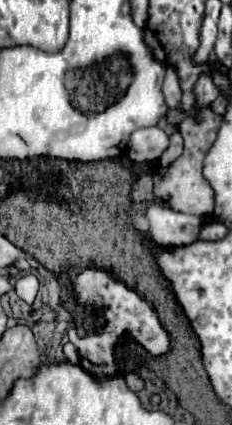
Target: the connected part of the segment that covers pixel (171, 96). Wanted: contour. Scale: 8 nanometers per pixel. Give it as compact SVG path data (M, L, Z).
M167 66L163 94L165 94L165 102L167 102L169 108L179 108L181 106L183 88L181 88L181 82L179 82L179 74L175 74L175 66Z

